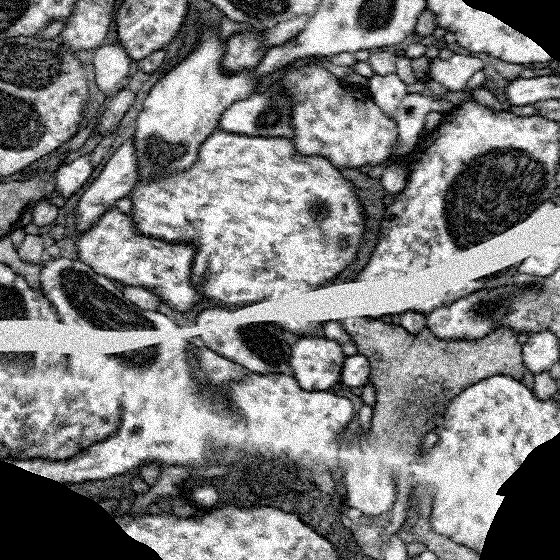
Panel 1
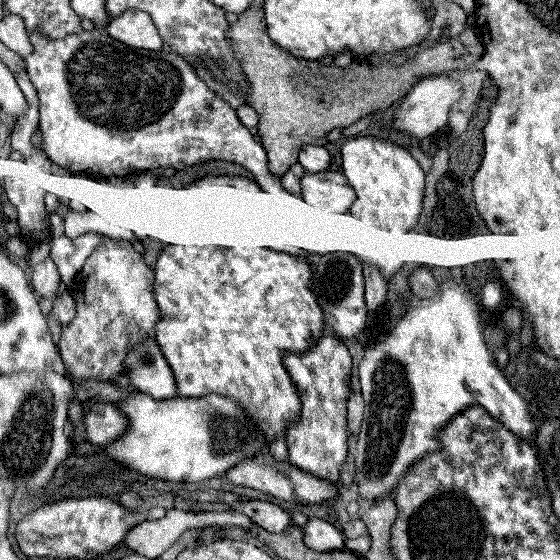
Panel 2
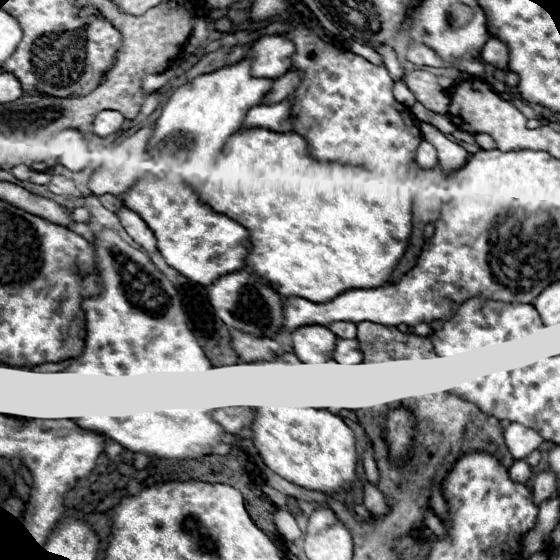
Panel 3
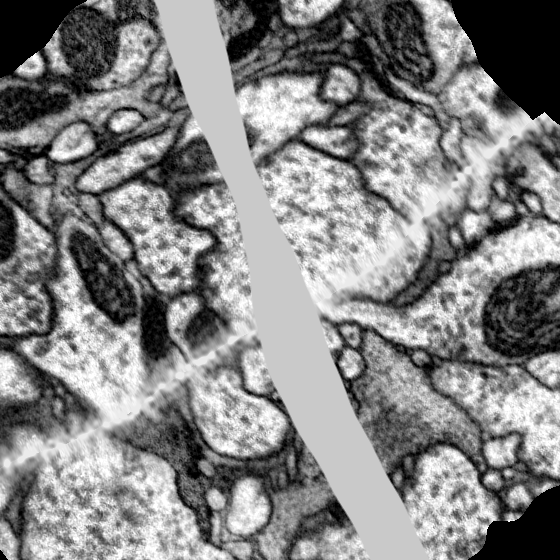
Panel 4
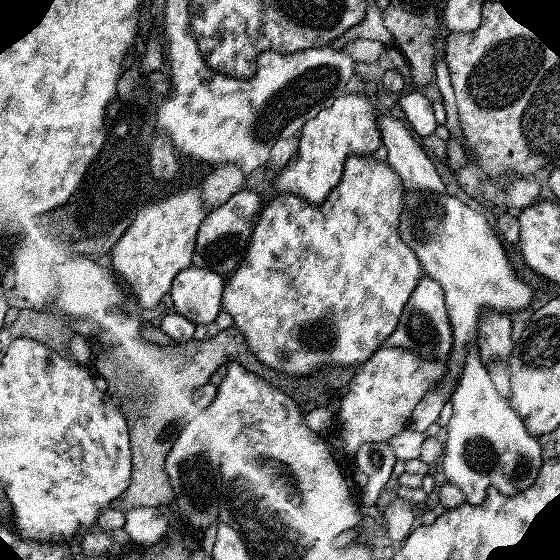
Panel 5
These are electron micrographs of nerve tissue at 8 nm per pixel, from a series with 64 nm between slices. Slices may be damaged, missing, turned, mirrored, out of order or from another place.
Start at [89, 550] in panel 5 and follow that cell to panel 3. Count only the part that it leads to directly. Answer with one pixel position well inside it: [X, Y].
[545, 485]

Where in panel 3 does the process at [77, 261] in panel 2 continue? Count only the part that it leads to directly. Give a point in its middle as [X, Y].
[426, 152]

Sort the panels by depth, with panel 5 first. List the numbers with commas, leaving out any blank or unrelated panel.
5, 1, 2, 4, 3

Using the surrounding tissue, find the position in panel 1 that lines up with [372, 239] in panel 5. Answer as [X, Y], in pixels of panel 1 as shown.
[203, 184]

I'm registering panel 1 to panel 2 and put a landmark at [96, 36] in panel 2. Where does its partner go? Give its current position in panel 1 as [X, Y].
[552, 187]

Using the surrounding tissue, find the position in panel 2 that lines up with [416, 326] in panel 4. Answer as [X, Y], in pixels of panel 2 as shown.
[230, 139]

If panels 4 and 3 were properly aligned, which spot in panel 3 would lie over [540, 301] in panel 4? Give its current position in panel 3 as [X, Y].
[533, 231]

